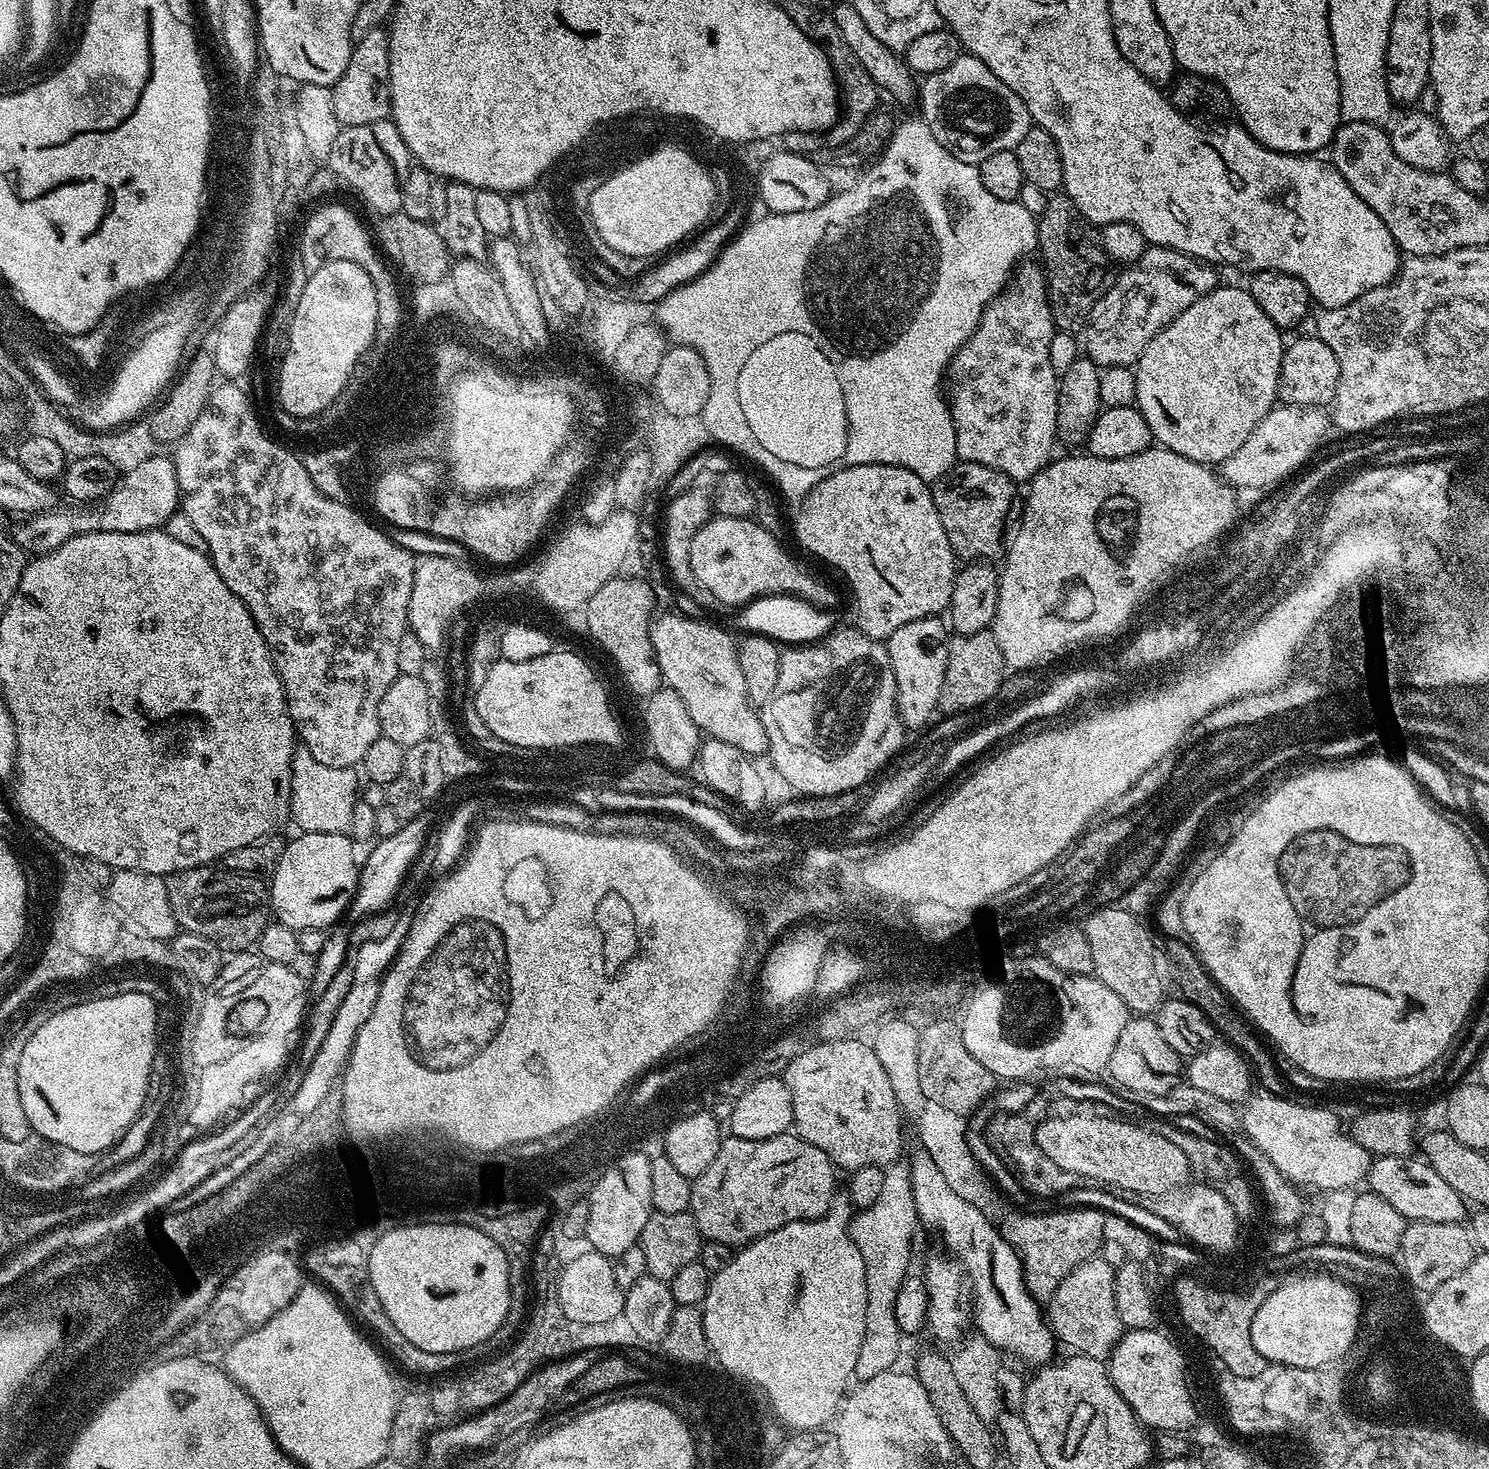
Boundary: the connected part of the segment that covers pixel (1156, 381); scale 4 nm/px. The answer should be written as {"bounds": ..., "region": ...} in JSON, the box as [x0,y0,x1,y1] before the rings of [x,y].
{"bounds":[1134,286,1286,466],"region":[[[1218,286],[1210,294],[1198,298],[1190,307],[1178,313],[1170,323],[1166,324],[1164,329],[1157,333],[1134,365],[1136,373],[1135,407],[1139,408],[1140,413],[1146,418],[1146,422],[1152,431],[1153,441],[1161,448],[1168,448],[1174,454],[1182,454],[1182,458],[1190,458],[1199,464],[1209,466],[1223,464],[1226,458],[1230,458],[1230,454],[1234,454],[1234,450],[1238,450],[1238,446],[1242,446],[1242,442],[1246,442],[1246,438],[1250,438],[1254,426],[1258,426],[1258,422],[1262,422],[1262,418],[1266,418],[1266,414],[1272,411],[1278,400],[1280,367],[1282,366],[1286,340],[1280,337],[1283,336],[1281,329],[1276,328],[1274,322],[1270,322],[1270,318],[1266,318],[1266,314],[1262,314],[1262,306],[1258,306],[1258,302],[1254,302],[1252,293],[1243,287],[1240,288]]]}

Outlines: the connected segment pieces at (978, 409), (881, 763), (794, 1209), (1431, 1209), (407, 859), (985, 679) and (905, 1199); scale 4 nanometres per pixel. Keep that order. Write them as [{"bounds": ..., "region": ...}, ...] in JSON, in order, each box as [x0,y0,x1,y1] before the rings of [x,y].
[{"bounds":[950,262,1059,482],"region":[[[1024,262],[1017,267],[1014,273],[1014,283],[1007,290],[1000,293],[988,304],[988,309],[982,314],[982,318],[976,332],[956,351],[950,365],[950,380],[952,376],[952,396],[950,392],[950,411],[954,422],[954,434],[956,435],[956,455],[961,461],[969,460],[982,466],[990,466],[994,470],[1006,473],[1013,482],[1031,481],[1032,477],[1046,467],[1053,459],[1052,447],[1058,443],[1058,400],[1059,386],[1058,374],[1054,366],[1050,366],[1050,338],[1054,331],[1052,311],[1048,305],[1048,284],[1044,281],[1044,269],[1039,263],[1028,264]]]},{"bounds":[760,626,906,796],"region":[[[855,626],[849,628],[837,627],[828,632],[822,640],[810,643],[807,646],[792,646],[781,651],[780,665],[778,666],[778,682],[774,686],[774,694],[762,706],[760,717],[768,735],[767,755],[772,756],[772,764],[780,771],[780,776],[793,788],[793,793],[800,796],[833,796],[839,792],[856,792],[875,774],[879,768],[884,768],[896,756],[896,751],[904,744],[906,729],[896,709],[896,683],[894,670],[890,666],[887,647],[881,641],[862,634]]]},{"bounds":[690,1131,838,1246],"region":[[[791,1131],[765,1140],[728,1134],[721,1139],[714,1162],[710,1162],[703,1174],[692,1180],[690,1211],[705,1241],[743,1246],[795,1220],[817,1220],[826,1215],[832,1196],[838,1191],[836,1175],[838,1172],[831,1158],[822,1154],[818,1146],[810,1146],[810,1142],[800,1139]]]},{"bounds":[1366,1155,1465,1224],"region":[[[1415,1155],[1375,1157],[1368,1167],[1366,1184],[1371,1192],[1386,1198],[1386,1202],[1390,1202],[1390,1206],[1394,1206],[1394,1210],[1398,1210],[1405,1221],[1459,1224],[1465,1219],[1464,1197],[1458,1194],[1458,1190],[1454,1190],[1454,1186],[1449,1186],[1438,1174],[1438,1170],[1428,1165],[1427,1160]]]},{"bounds":[350,818,428,922],"region":[[[421,818],[401,823],[398,834],[390,834],[390,838],[385,840],[377,839],[371,845],[372,853],[365,860],[363,857],[359,865],[360,881],[356,883],[356,894],[350,905],[350,916],[353,916],[353,921],[359,922],[365,917],[372,917],[385,911],[393,903],[391,900],[395,898],[408,867],[415,862],[416,855],[424,848],[424,839],[428,836],[426,820]]]},{"bounds":[939,630,1006,714],"region":[[[991,630],[970,634],[953,635],[948,642],[946,674],[942,678],[939,711],[944,714],[961,714],[971,708],[980,708],[987,700],[996,700],[996,691],[1006,677],[1006,665],[1002,650],[998,650],[998,638]]]},{"bounds":[851,1161,918,1381],"region":[[[897,1161],[884,1171],[882,1192],[868,1208],[861,1208],[852,1217],[851,1234],[854,1246],[862,1254],[866,1266],[866,1334],[862,1334],[862,1350],[858,1350],[857,1381],[875,1378],[878,1374],[897,1367],[902,1333],[898,1318],[894,1318],[894,1302],[898,1286],[910,1275],[908,1263],[912,1260],[912,1235],[918,1229],[912,1188],[911,1165]]]}]

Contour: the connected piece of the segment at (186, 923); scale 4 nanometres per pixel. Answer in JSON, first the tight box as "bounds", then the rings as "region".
{"bounds":[165,866,270,954],"region":[[[220,866],[187,868],[174,872],[165,879],[169,892],[170,910],[177,924],[185,933],[201,935],[228,954],[239,954],[251,949],[259,941],[262,930],[270,923],[270,892],[263,879],[255,876],[239,876]]]}

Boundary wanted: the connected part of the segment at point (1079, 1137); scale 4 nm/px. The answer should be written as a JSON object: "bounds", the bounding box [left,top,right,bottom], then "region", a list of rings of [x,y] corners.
{"bounds":[1036,1114,1190,1194],"region":[[[1052,1114],[1037,1126],[1036,1140],[1048,1162],[1072,1172],[1077,1178],[1089,1176],[1100,1184],[1113,1184],[1120,1192],[1162,1194],[1179,1189],[1190,1180],[1186,1154],[1174,1146],[1169,1136],[1163,1131],[1139,1128],[1128,1120]]]}

